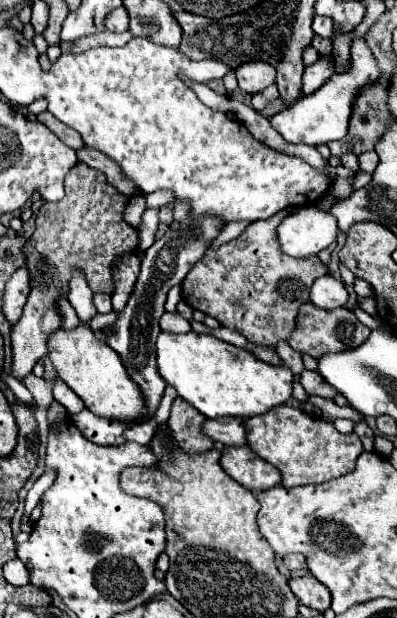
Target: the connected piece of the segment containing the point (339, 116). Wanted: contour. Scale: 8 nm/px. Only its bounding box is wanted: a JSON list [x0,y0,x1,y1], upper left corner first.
[270,37,380,145]

